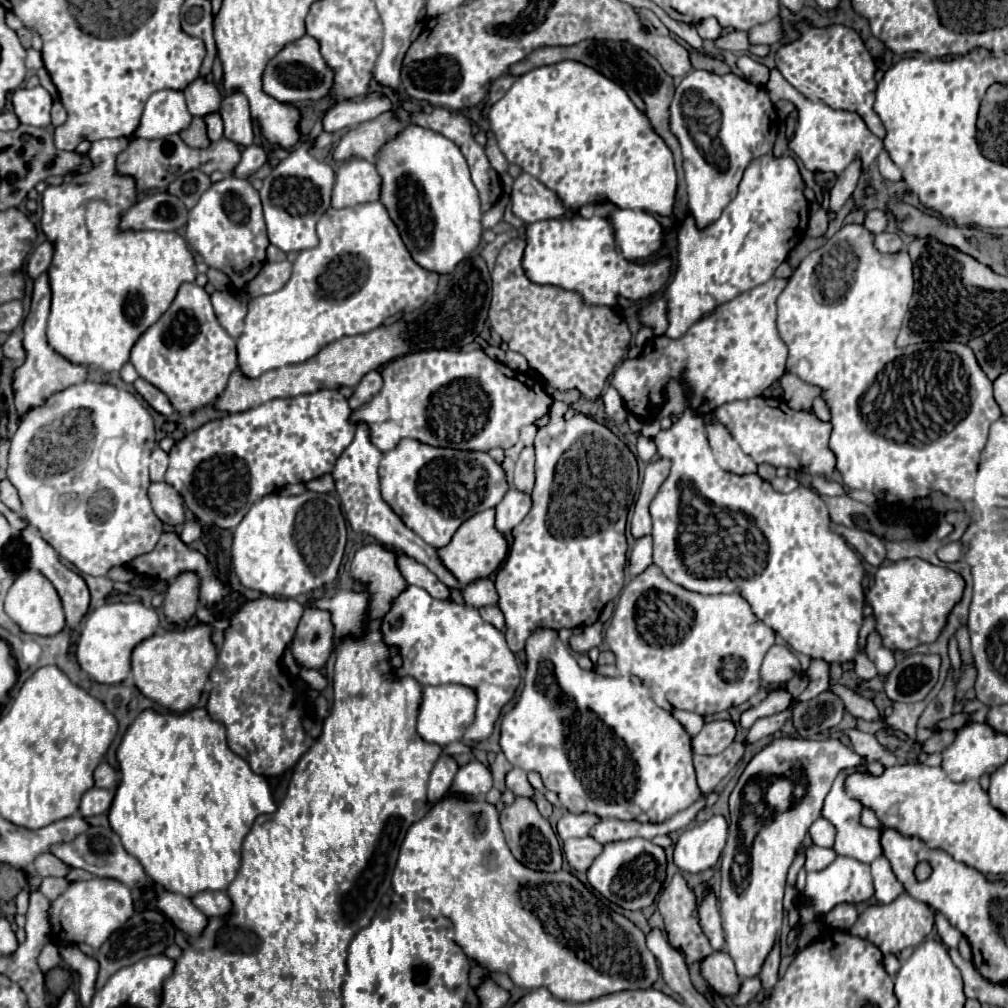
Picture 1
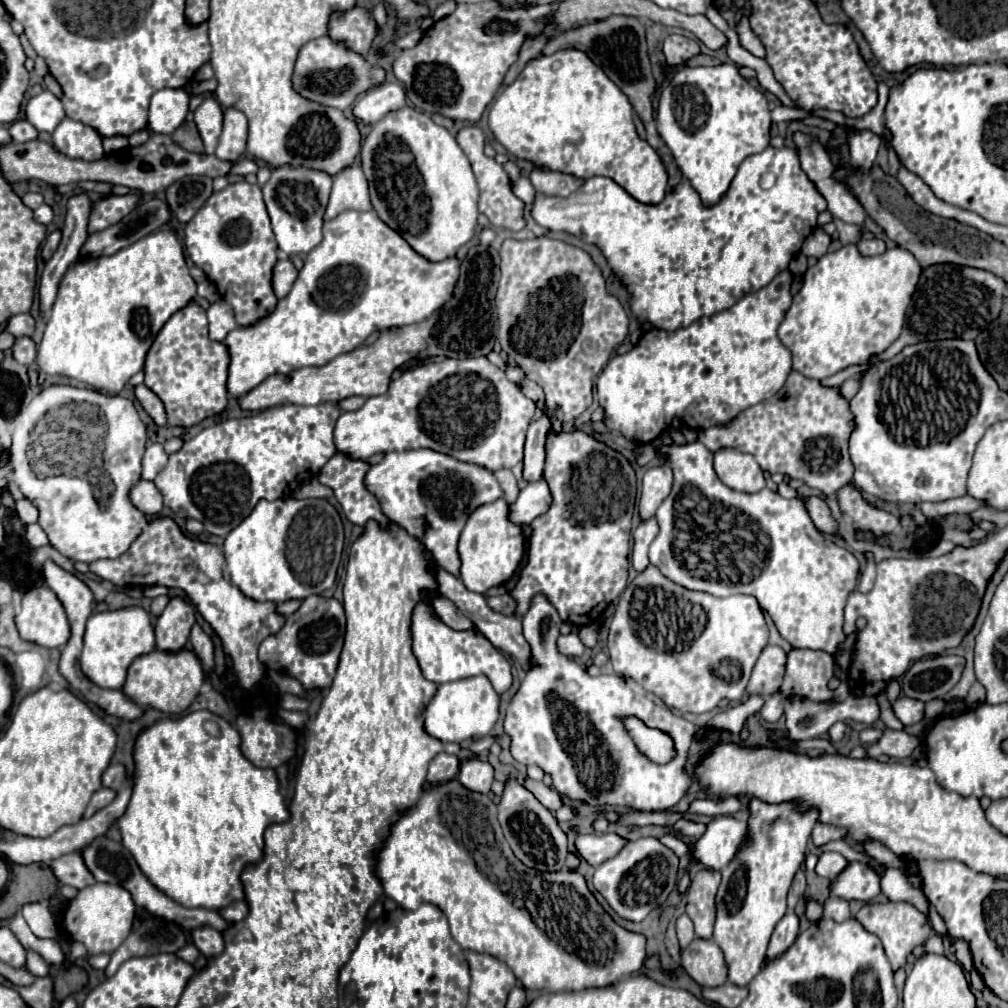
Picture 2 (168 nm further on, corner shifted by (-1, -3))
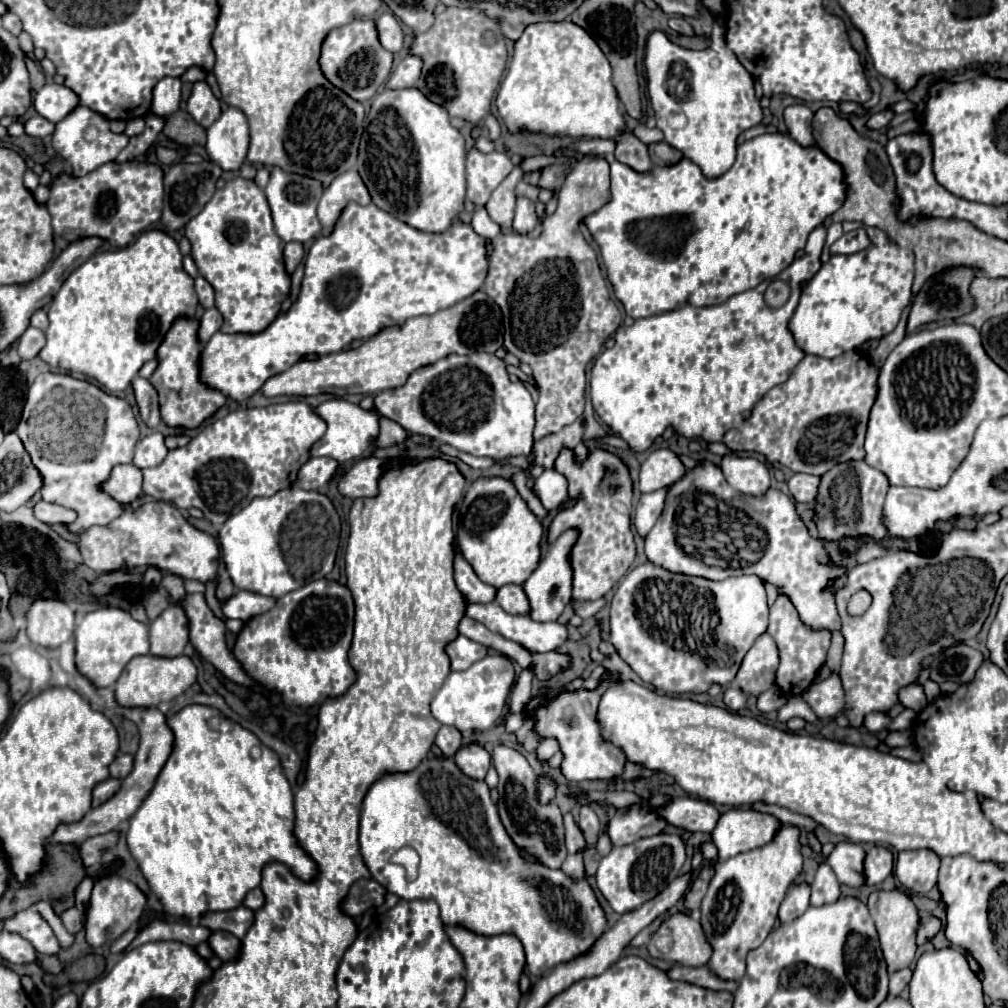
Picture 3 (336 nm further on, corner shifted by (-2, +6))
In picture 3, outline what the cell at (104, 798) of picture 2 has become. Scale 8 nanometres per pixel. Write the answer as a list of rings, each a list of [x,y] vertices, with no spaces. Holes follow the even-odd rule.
[[[107,778],[103,782],[99,782],[95,788],[93,788],[93,808],[101,806],[107,798],[111,798],[121,786],[121,780],[117,778]]]

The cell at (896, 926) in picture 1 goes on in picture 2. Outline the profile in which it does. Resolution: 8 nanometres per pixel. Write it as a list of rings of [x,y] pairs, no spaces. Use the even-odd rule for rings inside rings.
[[[888,901],[888,903],[866,903],[858,913],[856,913],[856,919],[864,925],[866,931],[874,933],[880,937],[882,945],[884,945],[884,951],[886,951],[886,957],[892,965],[892,969],[900,969],[904,967],[906,963],[906,957],[914,951],[914,947],[922,945],[930,933],[932,933],[932,925],[928,921],[928,917],[924,913],[920,913],[914,905],[910,903],[894,903],[894,901]]]

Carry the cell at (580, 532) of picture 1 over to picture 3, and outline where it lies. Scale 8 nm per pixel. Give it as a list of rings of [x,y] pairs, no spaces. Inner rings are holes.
[[[561,448],[555,458],[555,470],[567,478],[567,498],[575,500],[575,504],[557,512],[549,524],[547,542],[549,546],[555,544],[555,540],[569,528],[579,530],[577,542],[569,552],[573,570],[573,600],[599,600],[625,576],[635,558],[635,542],[631,534],[633,484],[629,468],[609,450],[593,448],[583,462],[577,462],[571,448]]]

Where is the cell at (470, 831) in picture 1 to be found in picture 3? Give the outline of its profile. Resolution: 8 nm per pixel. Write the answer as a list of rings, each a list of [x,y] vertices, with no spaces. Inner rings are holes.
[[[429,756],[407,774],[387,774],[379,778],[369,788],[363,802],[359,844],[373,880],[381,882],[381,886],[403,900],[433,898],[439,904],[441,920],[447,926],[463,926],[481,936],[517,936],[525,948],[527,968],[537,978],[579,954],[587,954],[607,928],[605,912],[589,882],[527,860],[505,832],[497,806],[489,796],[489,786],[465,776],[453,758]],[[405,846],[411,846],[421,856],[419,876],[413,882],[405,878],[401,866],[391,862],[391,856]]]

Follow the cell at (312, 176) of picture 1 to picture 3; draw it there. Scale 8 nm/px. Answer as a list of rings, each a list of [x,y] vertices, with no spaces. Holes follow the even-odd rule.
[[[281,168],[271,170],[271,180],[265,188],[269,208],[273,214],[275,232],[285,242],[309,242],[321,232],[321,222],[317,218],[317,202],[323,194],[323,184],[315,178],[283,172]]]

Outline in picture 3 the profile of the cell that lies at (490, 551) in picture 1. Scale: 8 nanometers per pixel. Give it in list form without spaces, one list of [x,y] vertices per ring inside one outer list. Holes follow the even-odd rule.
[[[479,478],[467,486],[459,510],[457,542],[463,558],[473,566],[481,582],[495,588],[505,584],[523,584],[539,564],[541,538],[541,522],[529,512],[511,480]]]

